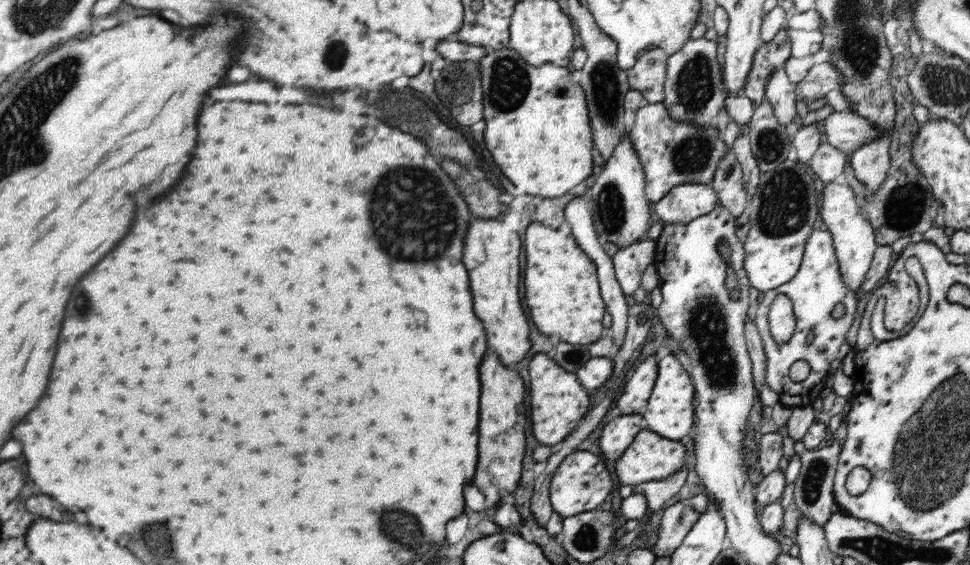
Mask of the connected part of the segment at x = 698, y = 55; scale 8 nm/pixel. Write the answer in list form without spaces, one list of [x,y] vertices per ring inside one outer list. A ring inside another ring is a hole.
[[[704,37],[690,39],[678,52],[668,57],[663,105],[672,119],[707,127],[714,123],[718,112],[724,107],[724,98],[729,92],[724,89],[722,64],[718,62],[716,48],[717,41],[706,40]]]

